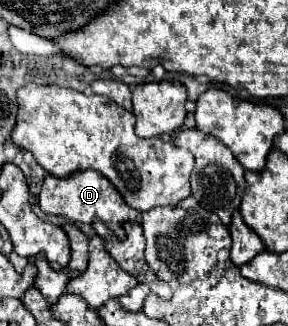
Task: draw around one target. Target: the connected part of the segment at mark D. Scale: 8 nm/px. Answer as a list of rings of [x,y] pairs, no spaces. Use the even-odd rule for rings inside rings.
[[[85,169],[75,173],[73,177],[53,177],[47,175],[39,193],[39,205],[49,215],[61,215],[73,223],[91,223],[95,217],[99,217],[113,233],[119,233],[121,225],[127,221],[137,221],[139,213],[135,209],[129,209],[119,191],[105,179],[101,173],[93,169]]]

